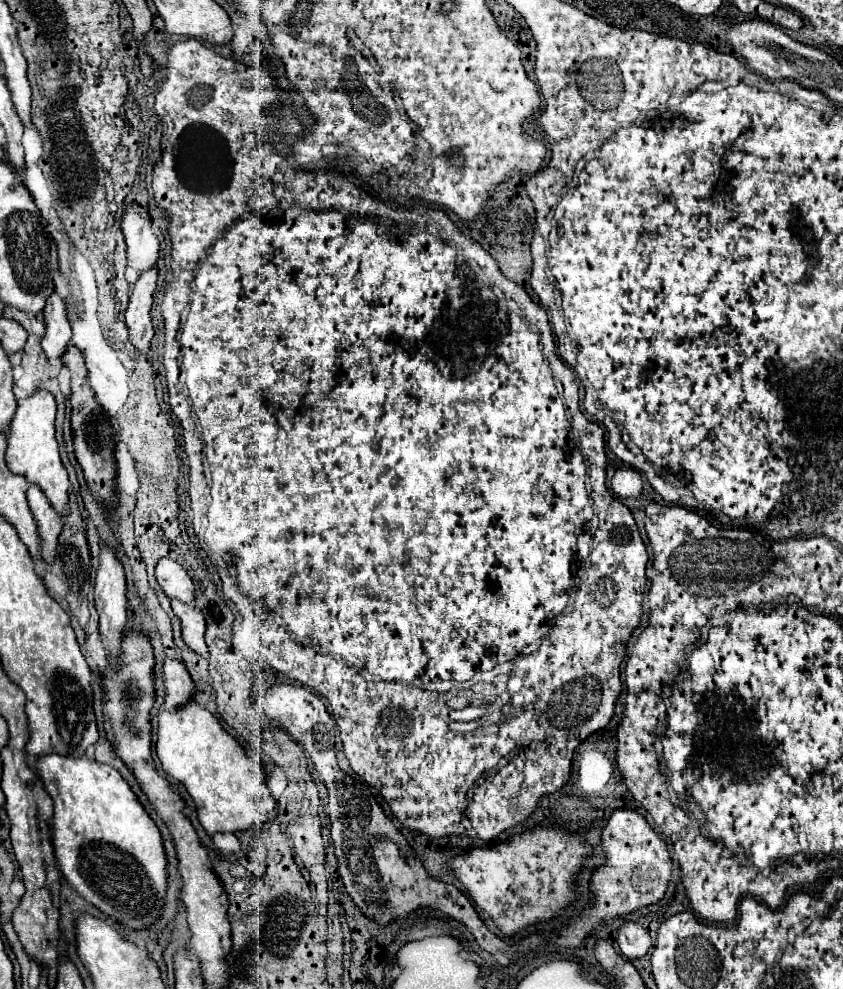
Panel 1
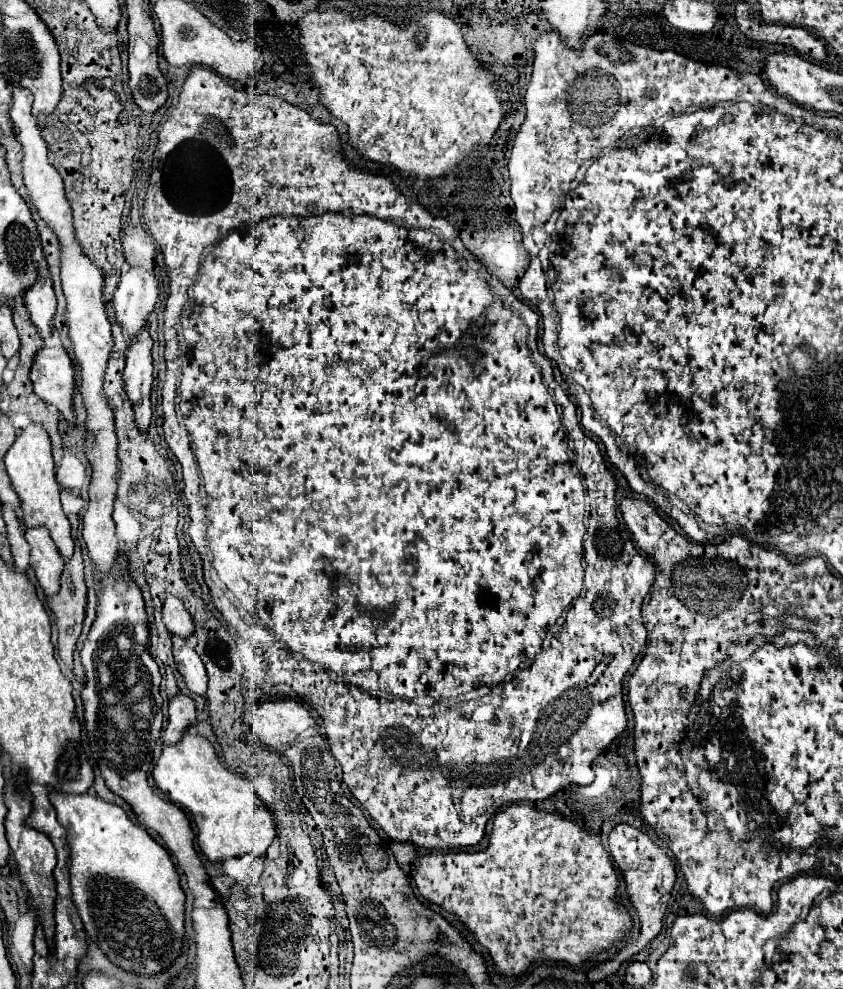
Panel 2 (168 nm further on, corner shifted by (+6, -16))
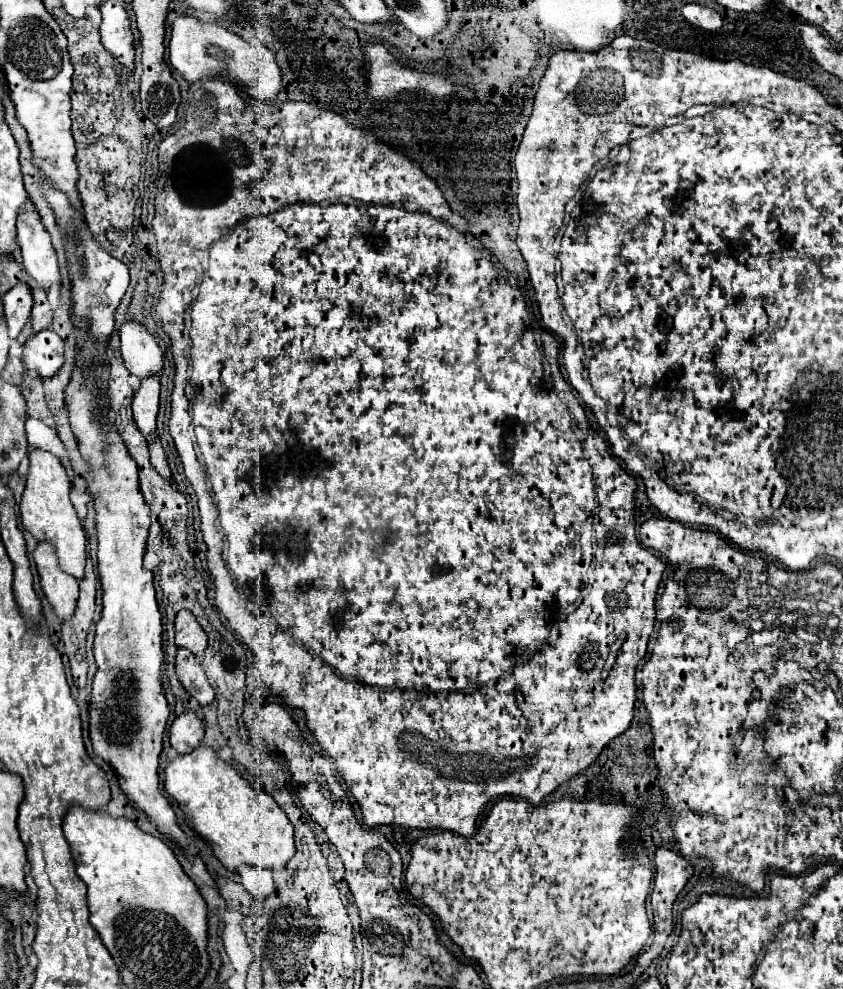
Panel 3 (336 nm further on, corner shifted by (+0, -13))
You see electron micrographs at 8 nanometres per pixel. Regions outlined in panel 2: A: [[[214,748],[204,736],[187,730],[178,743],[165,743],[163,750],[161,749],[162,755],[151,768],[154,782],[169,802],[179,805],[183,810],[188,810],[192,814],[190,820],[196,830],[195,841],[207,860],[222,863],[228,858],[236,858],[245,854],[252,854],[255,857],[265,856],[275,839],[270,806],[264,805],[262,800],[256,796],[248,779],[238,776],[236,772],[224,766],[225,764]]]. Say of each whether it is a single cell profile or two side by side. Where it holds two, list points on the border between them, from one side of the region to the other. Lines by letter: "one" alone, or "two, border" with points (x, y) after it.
A: one

